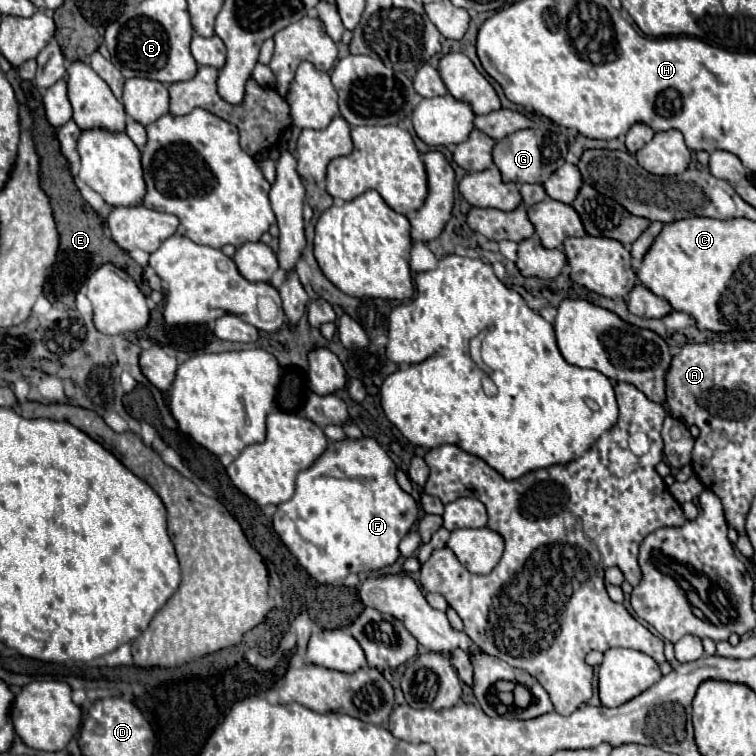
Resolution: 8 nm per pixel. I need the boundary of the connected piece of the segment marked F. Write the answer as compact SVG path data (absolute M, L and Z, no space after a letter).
M374 439L330 441L322 457L312 467L298 473L294 497L278 505L272 523L290 553L318 583L334 585L344 581L348 573L380 571L390 567L400 557L398 543L416 523L418 505L412 495L400 489L394 473L394 461Z

